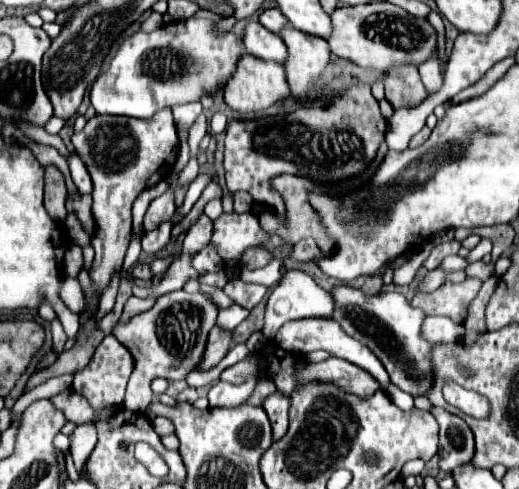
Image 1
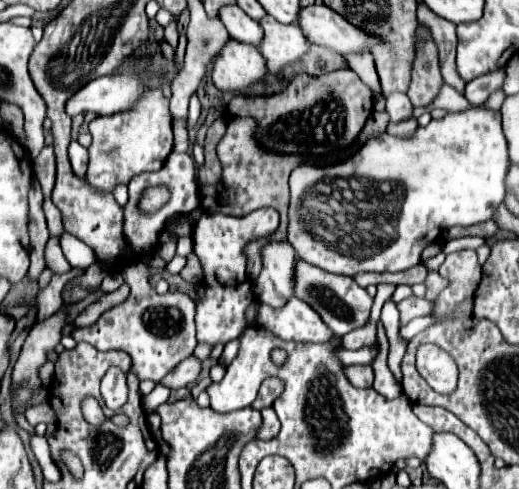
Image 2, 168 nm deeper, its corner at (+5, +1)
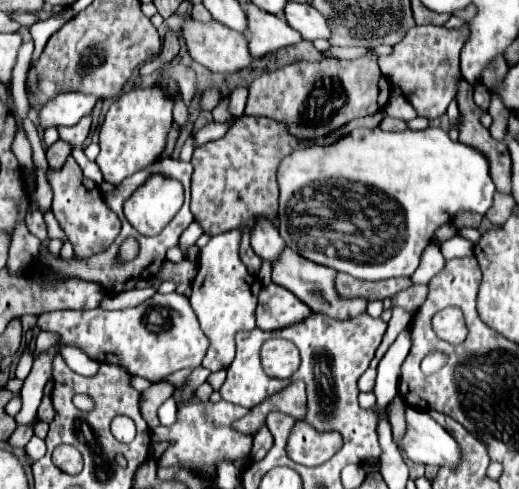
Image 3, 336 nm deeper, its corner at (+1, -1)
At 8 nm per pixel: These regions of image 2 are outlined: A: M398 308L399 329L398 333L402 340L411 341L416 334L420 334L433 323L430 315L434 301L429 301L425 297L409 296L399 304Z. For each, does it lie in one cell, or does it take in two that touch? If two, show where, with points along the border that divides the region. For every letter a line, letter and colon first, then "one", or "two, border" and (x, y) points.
A: two, border (429, 315), (411, 319), (399, 327)

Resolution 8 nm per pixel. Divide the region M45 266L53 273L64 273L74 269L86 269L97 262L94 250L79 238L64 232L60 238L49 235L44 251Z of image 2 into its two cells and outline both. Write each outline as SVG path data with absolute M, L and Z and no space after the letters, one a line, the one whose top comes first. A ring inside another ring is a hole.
M63 231L59 241L65 259L74 269L86 269L97 262L94 250L76 236Z
M49 235L47 245L44 251L45 266L49 267L53 273L64 273L71 270L69 262L63 255L59 238Z

